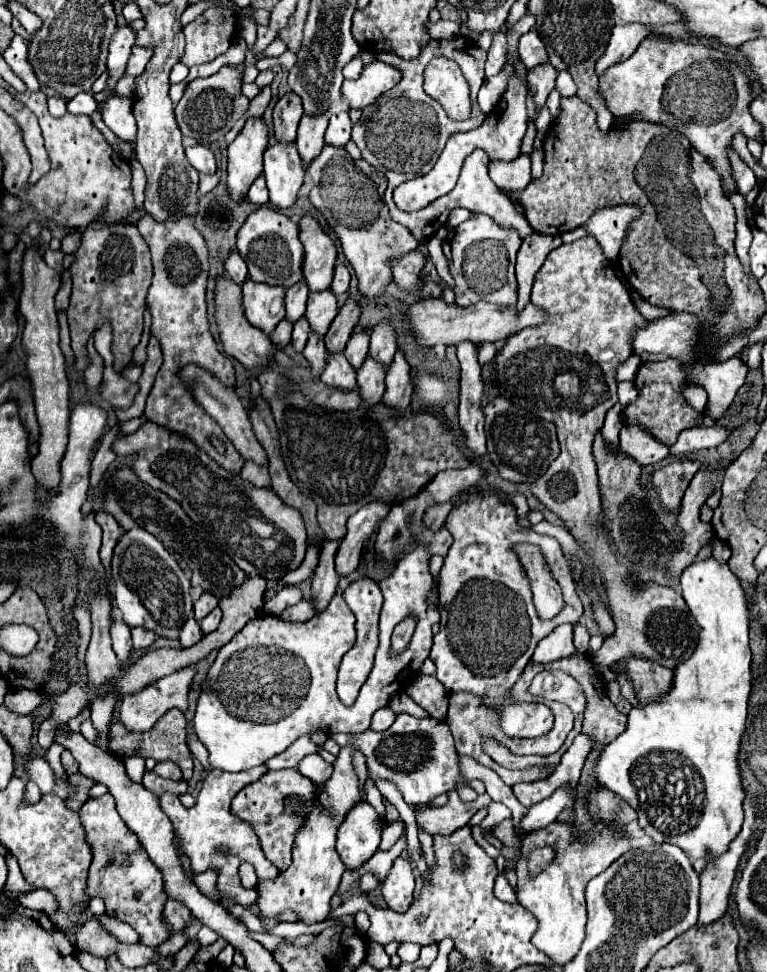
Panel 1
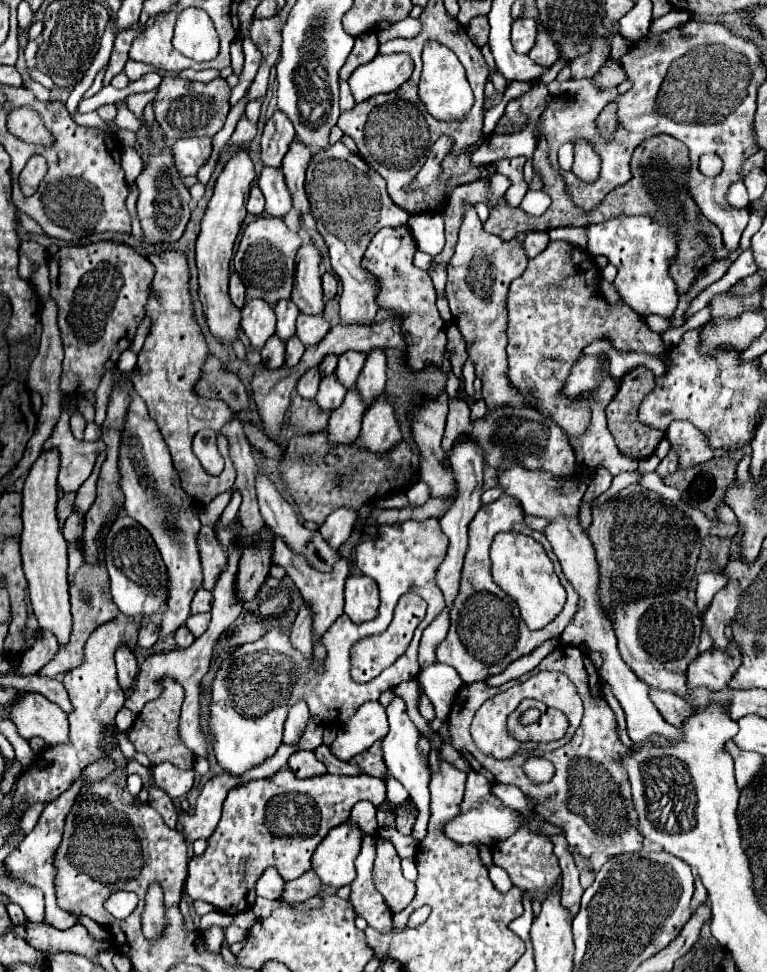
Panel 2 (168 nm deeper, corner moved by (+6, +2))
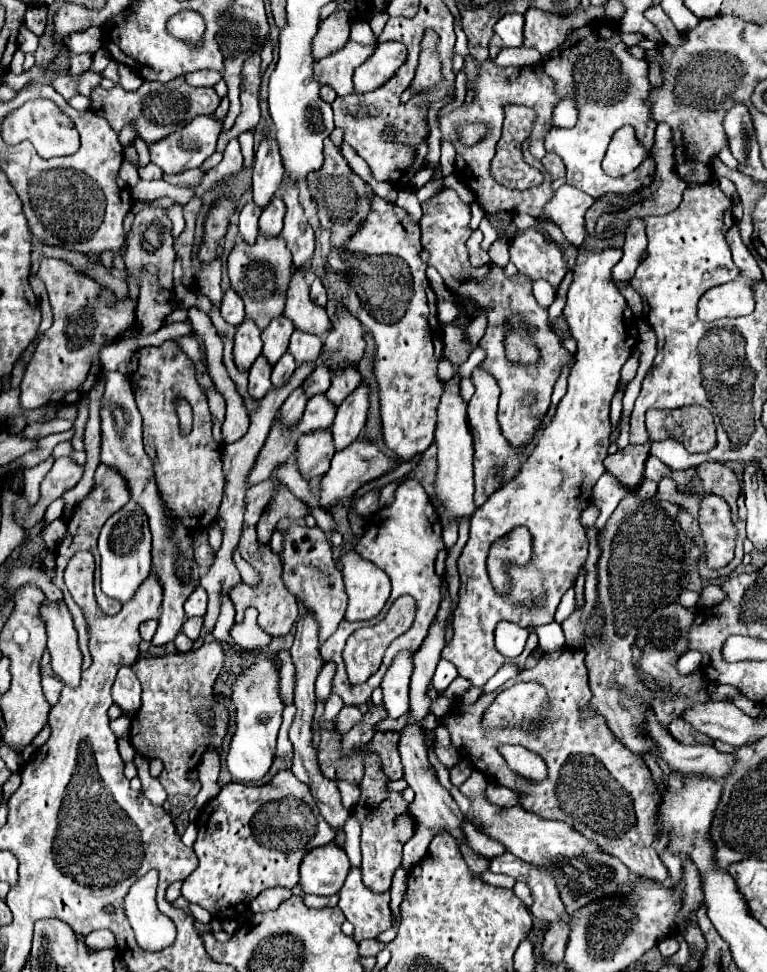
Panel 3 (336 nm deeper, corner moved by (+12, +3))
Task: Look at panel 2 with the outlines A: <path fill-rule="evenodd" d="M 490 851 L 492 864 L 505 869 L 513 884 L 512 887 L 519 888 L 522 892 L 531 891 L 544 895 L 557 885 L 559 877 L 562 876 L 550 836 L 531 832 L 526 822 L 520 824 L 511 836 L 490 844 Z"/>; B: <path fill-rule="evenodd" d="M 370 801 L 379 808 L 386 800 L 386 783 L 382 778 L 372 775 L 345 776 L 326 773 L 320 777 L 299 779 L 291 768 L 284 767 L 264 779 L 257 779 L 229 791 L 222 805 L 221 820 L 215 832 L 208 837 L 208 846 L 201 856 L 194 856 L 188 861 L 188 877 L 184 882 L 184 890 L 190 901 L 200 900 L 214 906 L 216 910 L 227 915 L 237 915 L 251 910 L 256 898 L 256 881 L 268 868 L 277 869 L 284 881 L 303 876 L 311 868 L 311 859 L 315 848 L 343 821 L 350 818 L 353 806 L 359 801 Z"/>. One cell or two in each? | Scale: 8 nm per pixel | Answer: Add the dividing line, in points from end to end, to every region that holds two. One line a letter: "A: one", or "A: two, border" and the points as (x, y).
A: one
B: one

